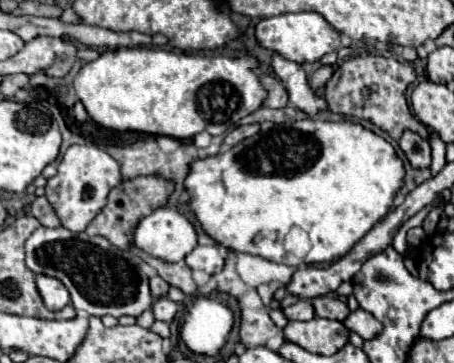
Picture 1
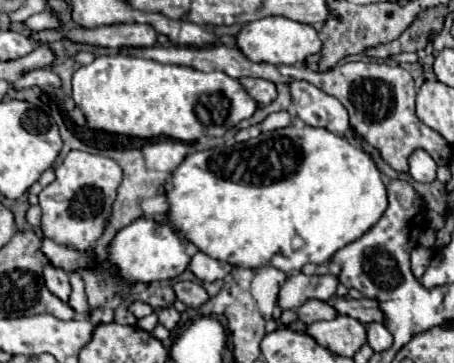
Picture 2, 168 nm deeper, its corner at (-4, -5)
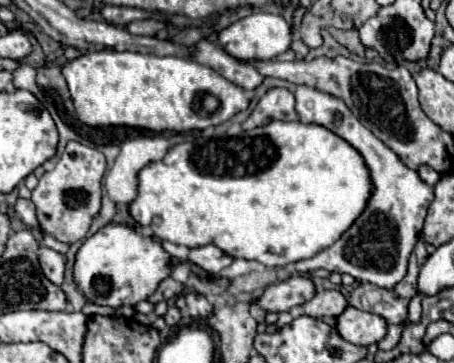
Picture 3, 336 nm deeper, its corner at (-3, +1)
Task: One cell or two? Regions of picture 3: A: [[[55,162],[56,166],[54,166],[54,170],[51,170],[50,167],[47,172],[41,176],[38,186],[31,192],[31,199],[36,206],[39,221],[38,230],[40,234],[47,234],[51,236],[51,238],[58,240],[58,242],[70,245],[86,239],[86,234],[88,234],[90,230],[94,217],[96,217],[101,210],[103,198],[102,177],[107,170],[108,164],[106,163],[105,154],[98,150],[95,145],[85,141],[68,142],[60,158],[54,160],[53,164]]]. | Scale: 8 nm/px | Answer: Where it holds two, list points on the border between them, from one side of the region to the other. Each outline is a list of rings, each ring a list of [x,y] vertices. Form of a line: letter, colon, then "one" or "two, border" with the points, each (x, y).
A: one

